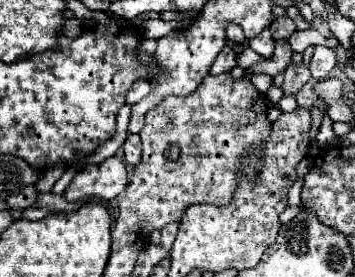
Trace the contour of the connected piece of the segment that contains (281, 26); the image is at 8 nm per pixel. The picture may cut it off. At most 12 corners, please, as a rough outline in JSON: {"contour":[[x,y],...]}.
{"contour":[[278,16],[270,24],[274,40],[290,38],[294,20]]}

